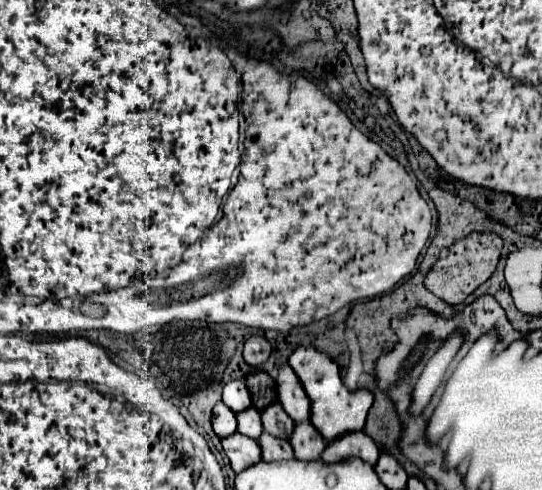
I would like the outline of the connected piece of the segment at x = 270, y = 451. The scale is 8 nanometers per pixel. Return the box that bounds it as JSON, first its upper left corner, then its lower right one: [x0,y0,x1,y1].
[258,431,294,461]

